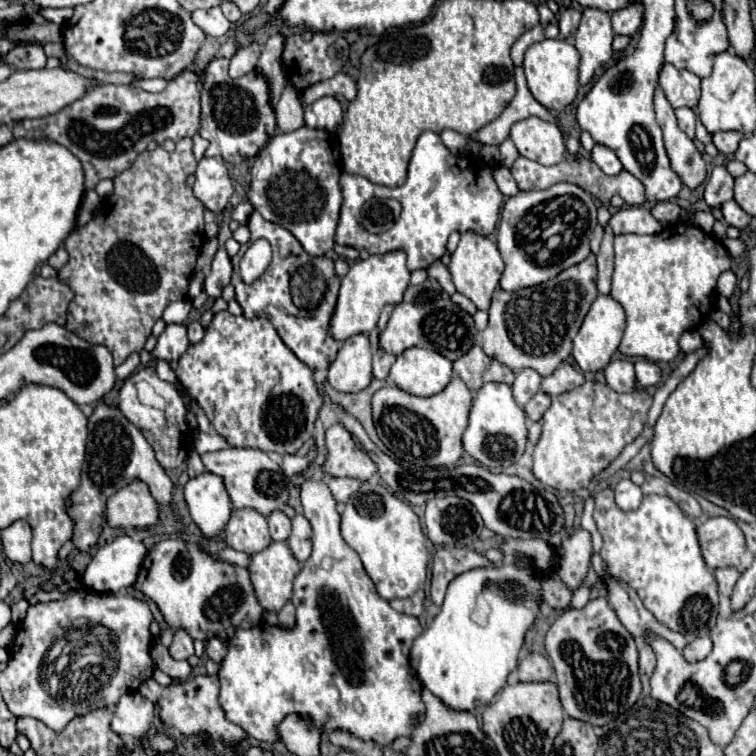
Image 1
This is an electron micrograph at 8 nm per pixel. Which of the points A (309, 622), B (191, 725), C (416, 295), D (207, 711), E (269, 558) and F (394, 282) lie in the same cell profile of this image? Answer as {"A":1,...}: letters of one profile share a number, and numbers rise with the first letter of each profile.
{"A":1,"B":2,"C":3,"D":2,"E":4,"F":5}

